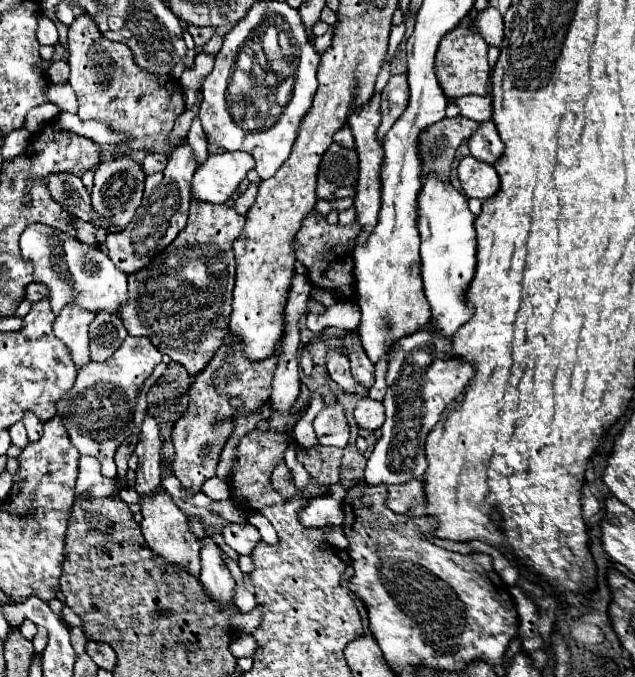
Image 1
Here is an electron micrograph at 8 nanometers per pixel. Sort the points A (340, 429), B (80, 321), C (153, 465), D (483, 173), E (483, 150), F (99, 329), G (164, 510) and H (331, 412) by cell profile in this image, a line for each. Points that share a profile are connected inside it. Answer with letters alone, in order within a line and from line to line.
A H
B
C
D
E
F
G

